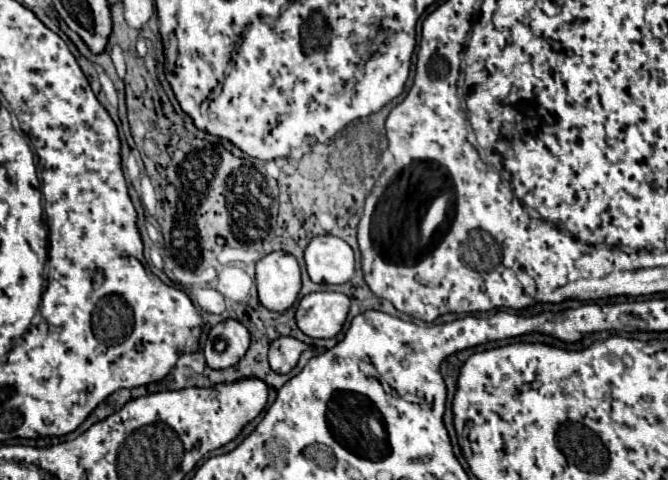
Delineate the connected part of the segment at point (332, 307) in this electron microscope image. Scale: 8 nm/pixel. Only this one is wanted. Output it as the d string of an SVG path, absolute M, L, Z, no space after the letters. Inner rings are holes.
M310 293L296 311L296 321L302 333L312 339L336 337L350 311L350 299L344 293Z

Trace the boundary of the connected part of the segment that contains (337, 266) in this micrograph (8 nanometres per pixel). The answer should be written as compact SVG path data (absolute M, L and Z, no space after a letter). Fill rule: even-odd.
M334 235L314 237L306 247L304 259L314 283L342 285L354 275L354 253L346 241Z

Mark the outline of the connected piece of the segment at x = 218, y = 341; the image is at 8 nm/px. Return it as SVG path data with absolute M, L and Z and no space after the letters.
M234 319L222 321L208 333L204 345L206 363L210 369L228 369L244 357L248 345L250 345L250 333L242 323Z

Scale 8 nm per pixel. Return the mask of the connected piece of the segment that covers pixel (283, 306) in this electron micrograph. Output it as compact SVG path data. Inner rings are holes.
M274 251L256 263L260 303L270 311L286 311L298 299L302 277L294 255Z

